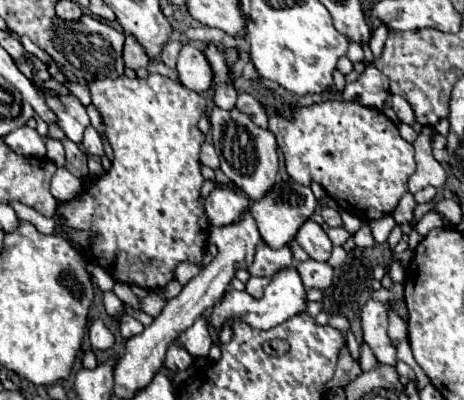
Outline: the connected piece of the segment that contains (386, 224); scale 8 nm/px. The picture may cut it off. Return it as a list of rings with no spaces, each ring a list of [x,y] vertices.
[[[383,216],[383,218],[379,218],[379,220],[373,220],[373,222],[371,222],[373,238],[375,238],[377,242],[385,242],[387,236],[389,236],[389,232],[391,232],[391,228],[393,228],[395,224],[397,224],[397,222],[393,220],[393,216]]]

